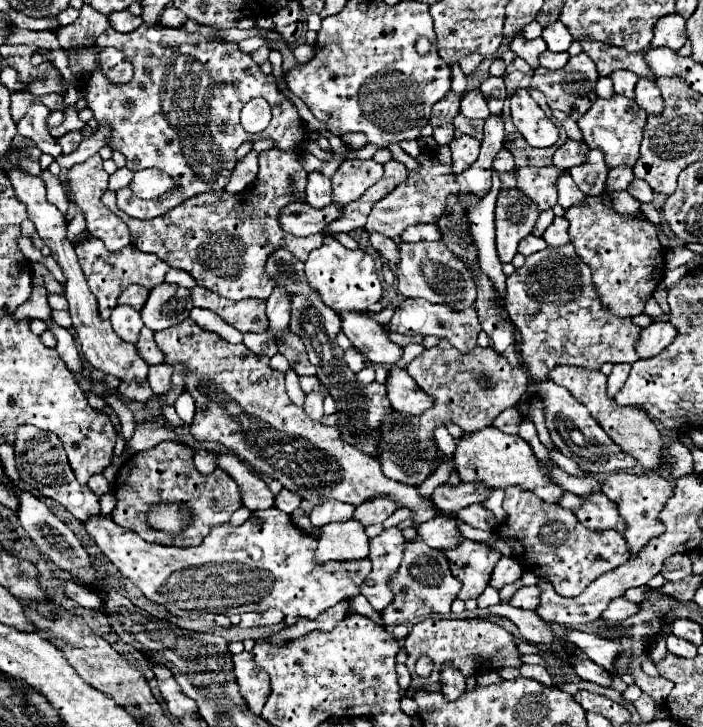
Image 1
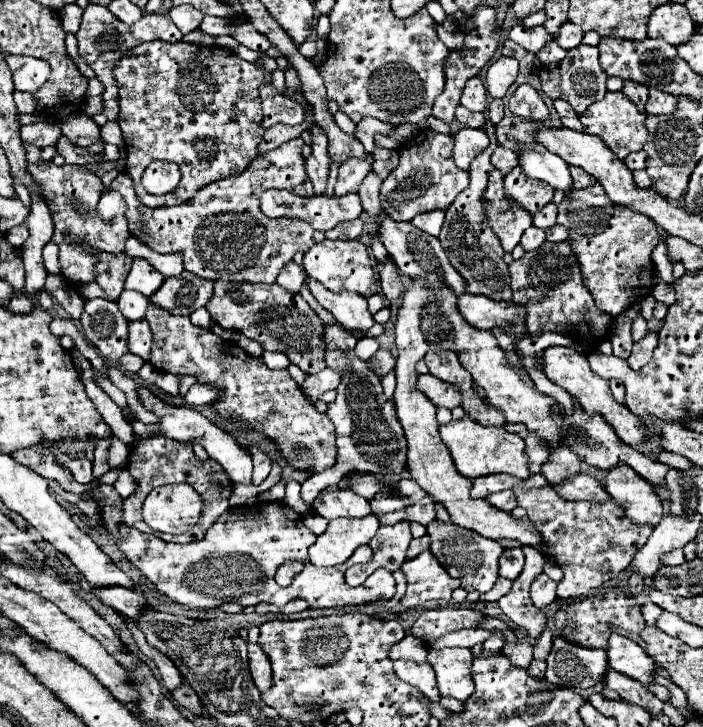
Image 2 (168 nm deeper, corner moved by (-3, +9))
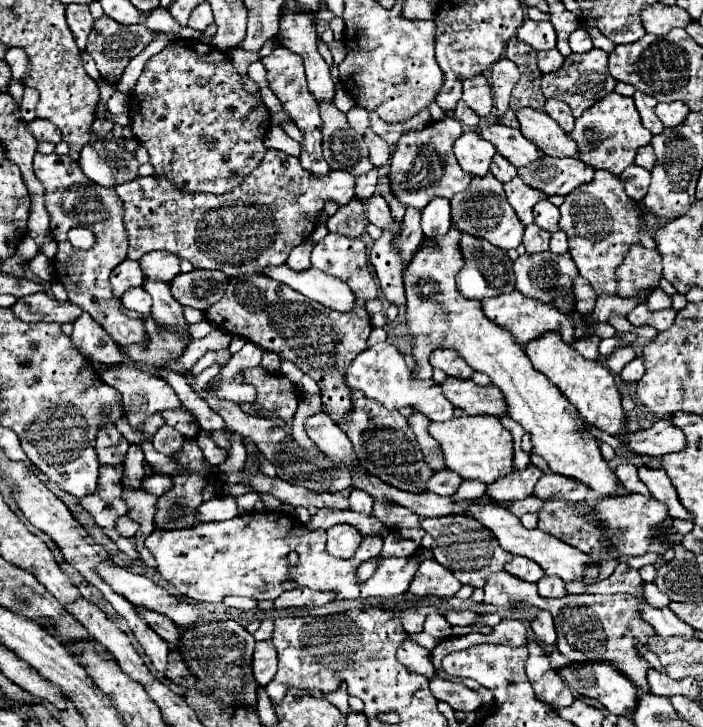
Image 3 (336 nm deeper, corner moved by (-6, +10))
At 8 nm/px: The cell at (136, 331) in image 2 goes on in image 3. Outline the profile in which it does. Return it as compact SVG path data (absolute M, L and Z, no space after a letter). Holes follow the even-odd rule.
M36 152L34 156L34 174L46 188L46 208L52 218L52 236L58 242L58 254L54 258L54 268L58 280L64 284L68 292L68 300L72 304L80 304L82 312L88 312L102 328L114 338L114 342L122 348L130 344L146 346L146 326L144 320L128 318L116 306L116 298L110 290L110 272L122 260L126 260L128 240L126 240L126 226L124 226L124 206L114 188L98 186L90 178L82 176L82 170L70 156L50 154L44 156ZM74 226L84 226L94 232L96 242L92 250L82 252L72 248L66 238L66 232Z

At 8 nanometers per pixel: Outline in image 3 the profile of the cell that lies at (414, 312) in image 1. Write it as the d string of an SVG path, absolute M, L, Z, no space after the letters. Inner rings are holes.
M514 290L510 294L496 296L496 298L482 300L482 312L486 314L488 320L492 320L494 324L498 324L504 330L508 330L514 336L516 344L520 344L522 348L530 340L534 340L534 338L542 336L544 332L550 332L550 330L558 330L562 334L564 342L568 342L568 344L574 342L574 324L568 320L568 314L560 314L552 304L544 304L540 300L530 300L518 290Z

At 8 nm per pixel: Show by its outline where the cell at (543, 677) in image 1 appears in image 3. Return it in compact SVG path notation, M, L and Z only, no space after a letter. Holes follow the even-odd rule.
M540 610L538 616L532 622L532 630L536 634L536 638L544 644L544 646L554 646L556 644L556 632L554 632L554 622L550 612Z

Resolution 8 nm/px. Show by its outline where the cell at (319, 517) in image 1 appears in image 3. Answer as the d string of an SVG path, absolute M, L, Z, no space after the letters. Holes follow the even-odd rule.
M352 490L350 496L348 496L348 502L350 502L350 510L352 512L360 512L360 514L372 514L372 496L366 494L366 492L360 492L360 490Z

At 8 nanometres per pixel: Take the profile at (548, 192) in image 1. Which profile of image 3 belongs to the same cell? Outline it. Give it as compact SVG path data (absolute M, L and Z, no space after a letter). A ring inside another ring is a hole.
M520 176L506 182L504 190L506 190L506 198L508 198L510 206L516 210L518 218L526 226L534 222L534 206L536 206L536 202L548 198L542 190L536 190L536 188L528 186Z

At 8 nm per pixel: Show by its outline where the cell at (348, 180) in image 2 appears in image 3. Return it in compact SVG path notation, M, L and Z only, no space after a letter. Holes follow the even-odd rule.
M266 150L262 164L244 178L244 182L234 188L232 192L206 196L206 194L180 194L172 182L158 180L152 176L138 176L126 184L116 188L116 194L124 202L126 216L124 224L128 230L128 258L140 260L146 252L152 250L166 250L176 254L180 260L188 260L194 268L206 270L220 270L226 276L234 278L238 274L262 274L262 268L272 268L284 264L290 250L310 238L312 230L316 228L318 212L322 210L326 200L334 200L340 206L348 204L354 198L354 184L356 178L350 172L330 172L324 178L318 178L306 172L300 166L300 160L288 156L280 150Z

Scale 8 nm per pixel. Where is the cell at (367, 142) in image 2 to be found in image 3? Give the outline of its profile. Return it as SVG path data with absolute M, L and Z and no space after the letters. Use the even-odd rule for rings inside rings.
M354 106L348 114L348 122L350 122L350 126L356 130L356 132L360 132L360 134L364 134L368 128L370 128L370 118L368 118L368 112L366 112L366 108L360 108L360 106Z

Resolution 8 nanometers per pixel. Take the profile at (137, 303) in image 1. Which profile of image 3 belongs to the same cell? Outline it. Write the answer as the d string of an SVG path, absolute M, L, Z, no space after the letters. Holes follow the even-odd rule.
M148 252L138 260L146 280L170 282L180 272L180 260L170 252Z

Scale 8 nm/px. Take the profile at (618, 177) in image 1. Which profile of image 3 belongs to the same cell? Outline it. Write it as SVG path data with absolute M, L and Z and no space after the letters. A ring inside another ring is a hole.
M650 144L648 146L642 146L638 150L638 154L636 154L636 160L634 160L634 164L642 166L646 170L652 170L654 168L654 162L656 162L656 156L654 156L654 150L652 150Z

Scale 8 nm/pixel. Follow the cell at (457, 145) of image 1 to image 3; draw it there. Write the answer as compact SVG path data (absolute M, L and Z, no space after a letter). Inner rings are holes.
M464 132L454 142L454 154L464 172L484 176L490 168L490 160L496 150L488 140L482 140L478 132Z

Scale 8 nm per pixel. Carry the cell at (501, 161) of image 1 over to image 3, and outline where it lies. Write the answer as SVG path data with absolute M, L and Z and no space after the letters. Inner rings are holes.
M494 154L494 158L492 158L490 172L502 182L508 182L508 180L512 180L518 174L518 170L504 156L498 156L498 154Z

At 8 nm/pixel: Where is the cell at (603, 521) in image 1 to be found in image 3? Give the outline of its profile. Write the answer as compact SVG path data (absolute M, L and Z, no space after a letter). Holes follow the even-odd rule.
M544 474L538 484L534 486L534 496L546 500L546 498L554 498L554 496L562 496L566 500L586 500L590 494L590 488L586 488L586 484L578 484L578 480L570 478L570 476L562 476L562 474Z

